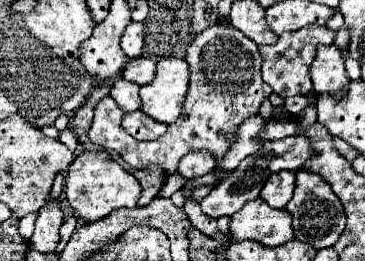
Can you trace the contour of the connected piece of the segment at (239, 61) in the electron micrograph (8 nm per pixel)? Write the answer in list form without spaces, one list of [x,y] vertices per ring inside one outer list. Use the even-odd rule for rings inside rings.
[[[216,23],[214,27],[208,27],[194,37],[186,53],[186,63],[190,67],[190,87],[182,107],[182,115],[176,119],[176,123],[168,125],[168,131],[162,135],[160,141],[142,143],[128,135],[120,125],[124,111],[118,109],[112,97],[104,97],[96,105],[94,121],[88,133],[90,141],[104,149],[116,151],[128,165],[136,169],[144,169],[156,163],[162,165],[168,175],[176,173],[178,161],[188,151],[208,149],[218,163],[216,173],[220,173],[220,179],[226,179],[230,173],[220,171],[220,161],[230,149],[236,129],[246,117],[256,115],[260,103],[272,93],[270,85],[262,81],[262,57],[258,53],[258,45],[248,37],[242,37],[242,33],[232,25]]]

